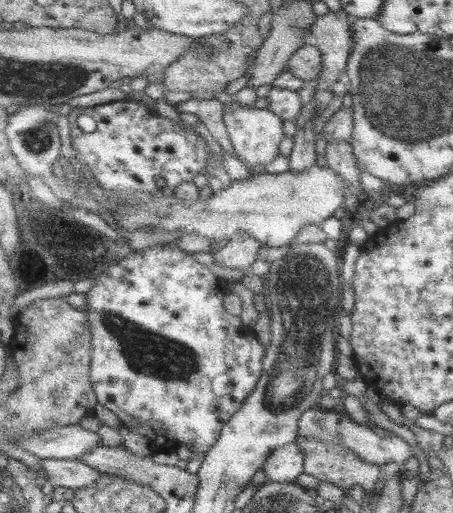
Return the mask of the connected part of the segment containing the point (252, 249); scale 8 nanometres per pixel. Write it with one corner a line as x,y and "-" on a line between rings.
241,230
222,249
213,254
215,264
232,269
249,270
258,260
258,252
262,245
263,242

